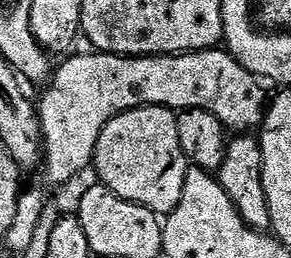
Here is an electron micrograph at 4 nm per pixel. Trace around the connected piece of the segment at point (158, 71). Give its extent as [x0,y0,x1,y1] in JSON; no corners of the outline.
[37,49,268,186]

